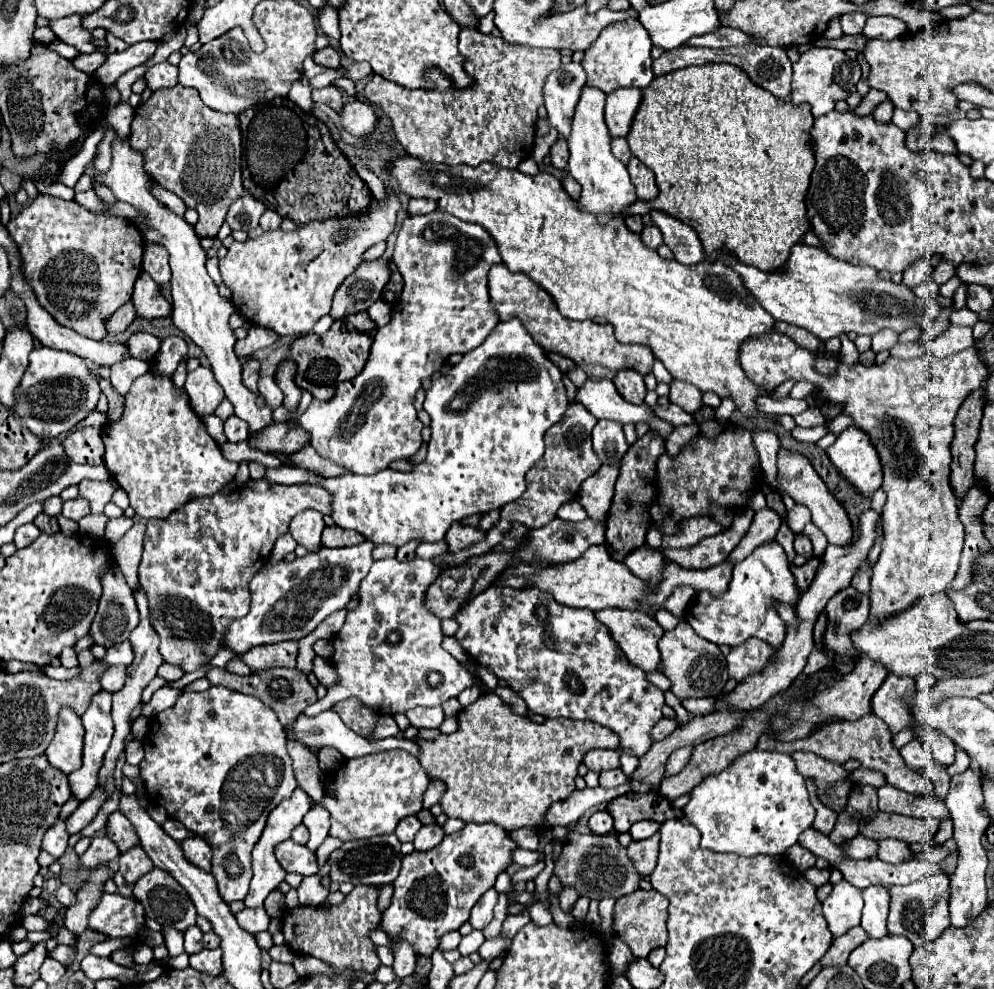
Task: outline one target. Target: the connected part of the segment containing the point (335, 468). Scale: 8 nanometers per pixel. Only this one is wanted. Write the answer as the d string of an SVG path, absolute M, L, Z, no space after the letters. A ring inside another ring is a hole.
M311 445L305 446L298 452L290 454L290 459L295 466L318 472L325 477L336 477L348 473L340 465L329 459L320 457Z

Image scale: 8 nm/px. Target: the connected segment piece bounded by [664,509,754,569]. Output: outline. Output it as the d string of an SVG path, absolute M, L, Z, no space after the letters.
M740 509L734 515L732 525L724 533L708 537L690 549L664 549L664 559L676 561L678 565L688 569L706 569L724 563L728 559L728 553L732 553L732 549L740 543L740 539L748 531L752 517L754 517L752 509Z

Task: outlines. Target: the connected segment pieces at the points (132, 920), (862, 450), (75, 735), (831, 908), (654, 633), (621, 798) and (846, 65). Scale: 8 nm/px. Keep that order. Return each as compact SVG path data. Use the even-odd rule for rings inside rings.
M104 893L100 905L92 909L88 925L108 937L134 937L144 923L144 909L136 899L120 897L118 893Z
M856 427L844 429L844 431L838 435L836 443L826 449L826 453L828 453L832 465L836 465L838 473L840 473L858 493L862 493L862 495L872 495L876 489L880 489L880 485L882 485L882 467L880 467L880 461L878 461L878 455L876 455L874 447L870 445L868 437L866 437L860 429L856 429Z
M64 707L58 717L56 735L46 749L48 761L62 773L70 775L82 765L82 747L84 747L82 719L74 709Z
M846 879L834 883L832 893L822 905L824 905L824 917L834 937L840 937L848 929L860 925L862 891L850 885Z
M602 609L596 619L604 623L622 653L644 671L660 671L658 639L664 629L646 611L628 609Z
M624 793L608 801L608 813L614 819L614 829L618 833L628 831L636 821L652 819L664 823L668 819L680 819L680 811L672 809L670 801L666 801L660 793Z
M812 47L804 55L800 55L798 63L794 63L794 79L792 79L792 101L796 105L810 103L814 119L830 113L840 99L848 99L850 93L856 92L856 85L861 80L861 67L846 57L844 51L830 47Z

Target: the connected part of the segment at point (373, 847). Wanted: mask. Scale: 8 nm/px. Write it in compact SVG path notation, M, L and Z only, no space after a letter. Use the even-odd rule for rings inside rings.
M378 835L372 839L356 839L346 841L340 849L332 851L330 855L330 879L336 883L350 881L354 885L386 885L396 879L402 867L402 851L400 851L400 839L390 835Z

